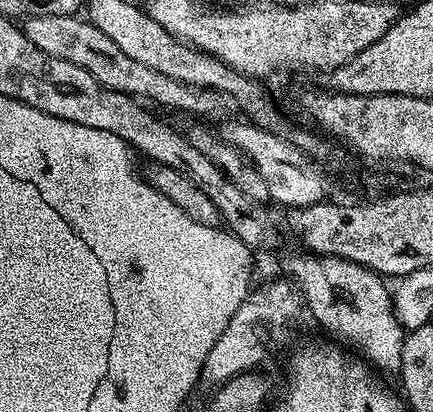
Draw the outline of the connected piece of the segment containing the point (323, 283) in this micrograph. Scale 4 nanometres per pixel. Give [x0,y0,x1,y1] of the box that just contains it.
[282,252,407,373]

